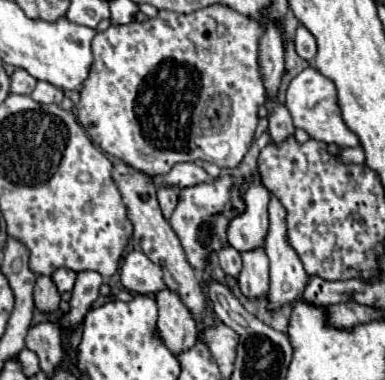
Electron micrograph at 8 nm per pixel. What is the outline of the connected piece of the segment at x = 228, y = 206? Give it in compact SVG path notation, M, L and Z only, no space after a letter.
M219 176L215 180L207 180L197 186L179 190L179 202L177 202L177 208L175 208L169 224L175 230L177 238L181 240L187 260L195 270L203 270L207 266L209 254L213 254L229 244L227 242L229 222L235 216L241 216L245 212L245 200L241 194L243 182L245 182L245 178Z

